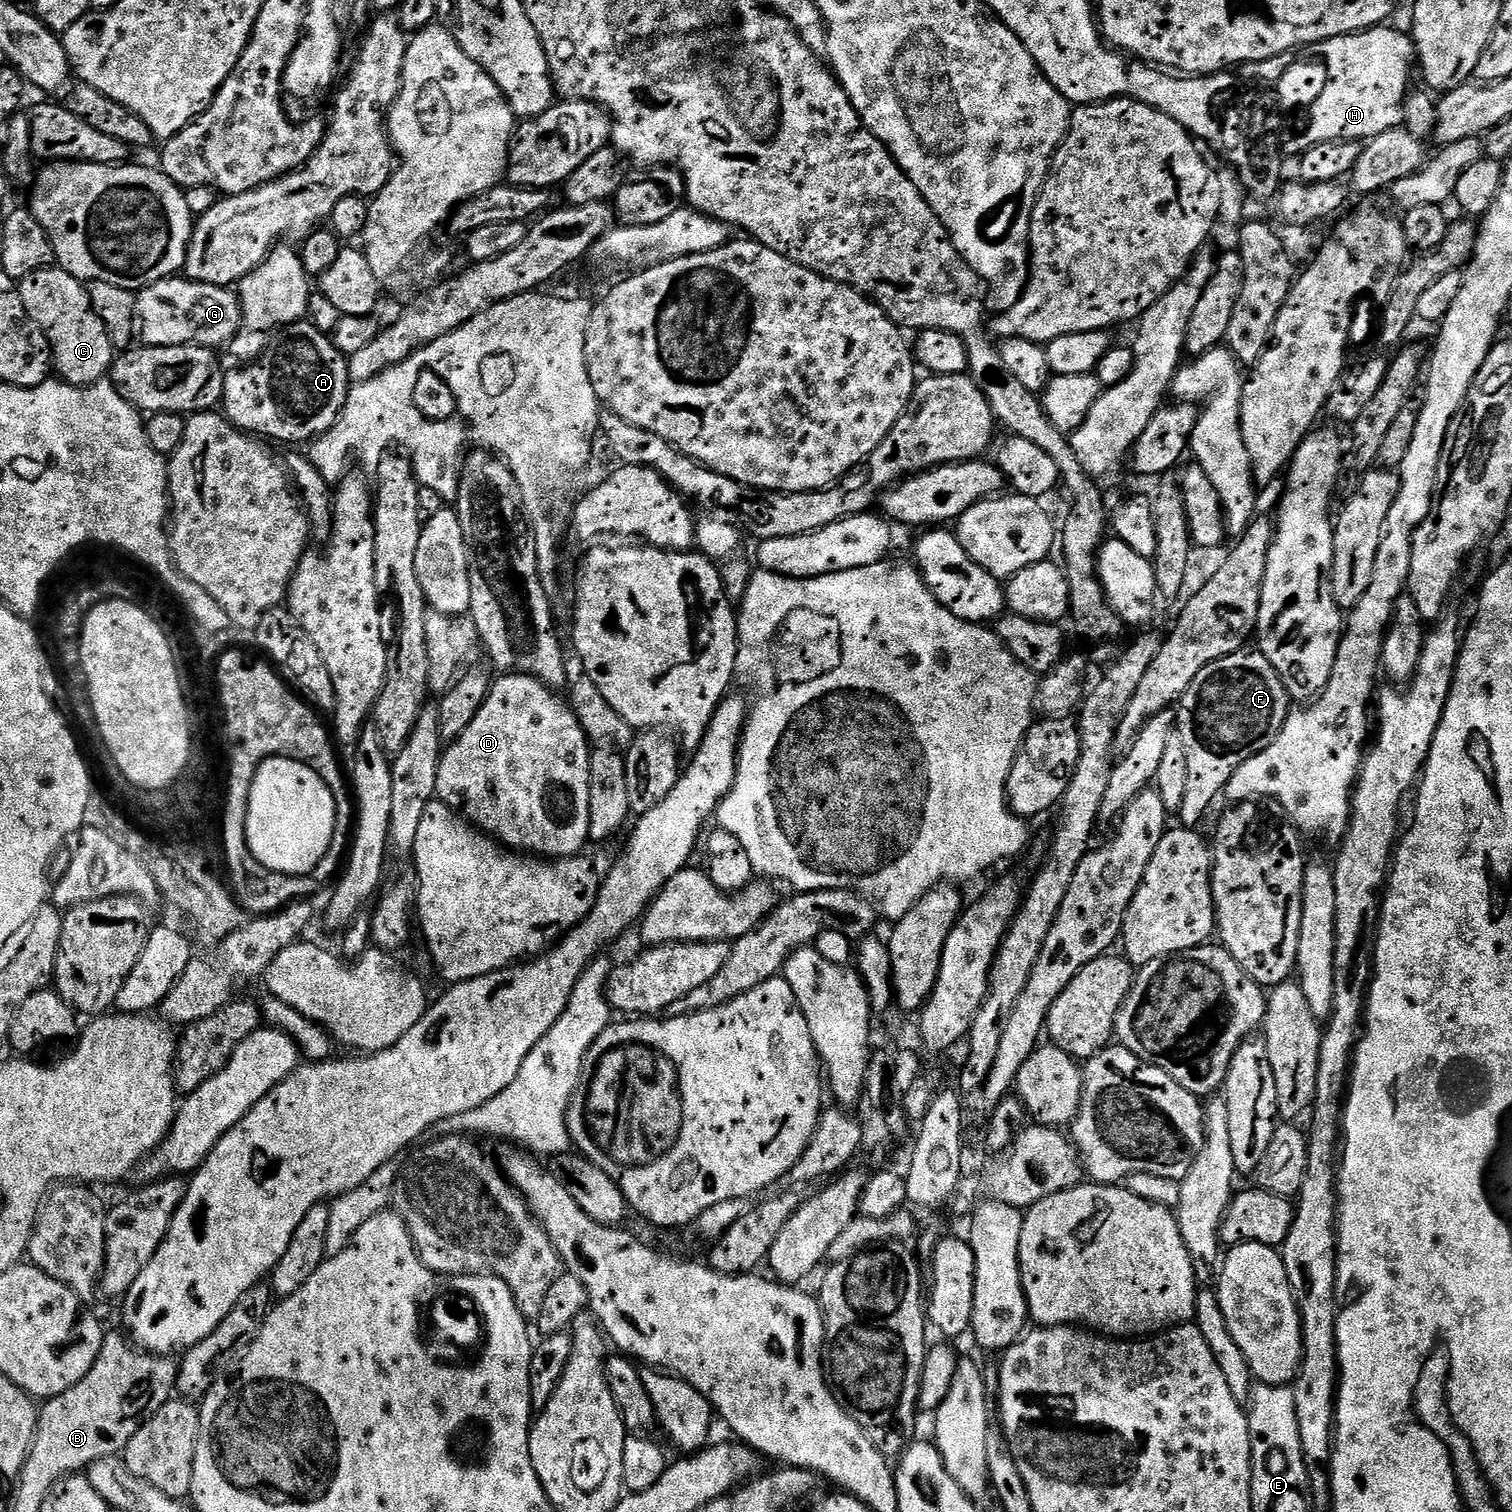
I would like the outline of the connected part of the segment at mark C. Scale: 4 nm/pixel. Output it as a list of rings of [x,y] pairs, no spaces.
[[[59,266],[43,268],[19,281],[26,314],[46,334],[52,347],[54,372],[66,384],[87,386],[101,383],[109,375],[114,349],[106,326],[92,309],[87,287]]]

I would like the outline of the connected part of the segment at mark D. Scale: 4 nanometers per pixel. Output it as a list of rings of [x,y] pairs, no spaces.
[[[504,674],[488,689],[488,697],[482,702],[478,714],[474,714],[474,722],[462,730],[462,734],[451,741],[443,749],[440,765],[438,766],[438,786],[436,795],[442,803],[447,804],[459,812],[469,824],[479,831],[495,838],[501,845],[515,850],[520,854],[531,854],[536,858],[567,858],[575,856],[581,851],[583,844],[589,843],[588,831],[590,830],[590,741],[578,718],[575,716],[571,704],[562,695],[557,694],[548,685],[533,676],[519,674]]]

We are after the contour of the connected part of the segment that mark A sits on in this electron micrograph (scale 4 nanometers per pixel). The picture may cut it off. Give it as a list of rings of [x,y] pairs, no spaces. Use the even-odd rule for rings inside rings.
[[[310,322],[289,324],[269,343],[258,362],[248,362],[236,367],[240,368],[229,367],[224,373],[223,415],[237,428],[269,441],[285,440],[292,444],[288,446],[300,446],[296,444],[303,440],[315,440],[323,432],[328,432],[330,426],[334,426],[348,400],[348,361],[336,349],[333,337],[329,333],[319,332]]]

